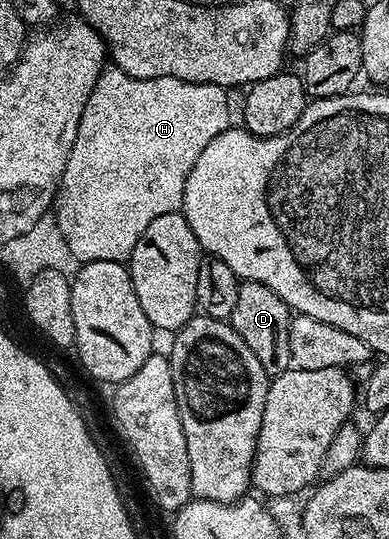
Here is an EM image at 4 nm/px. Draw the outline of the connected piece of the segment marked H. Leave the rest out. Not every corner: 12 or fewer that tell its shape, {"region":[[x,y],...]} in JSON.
{"region":[[103,71],[54,215],[129,261],[181,209],[227,89]]}

